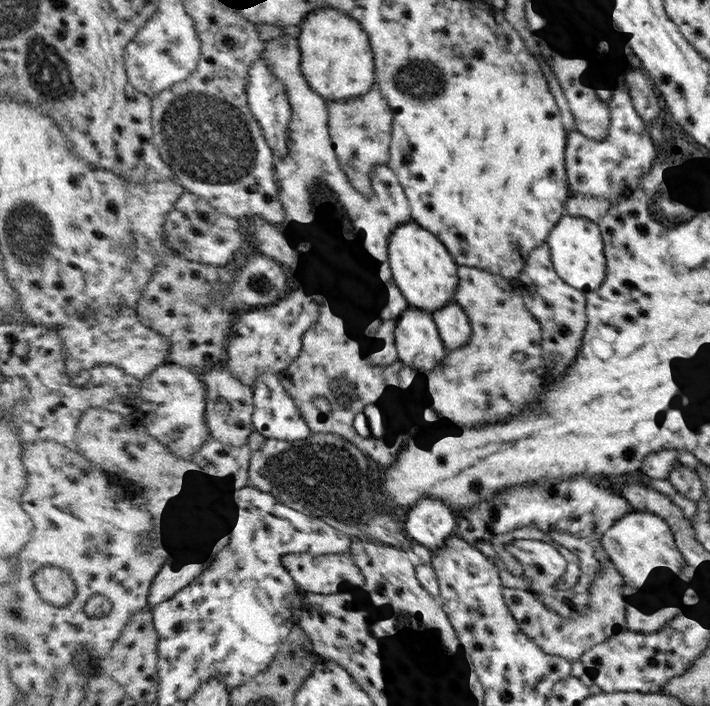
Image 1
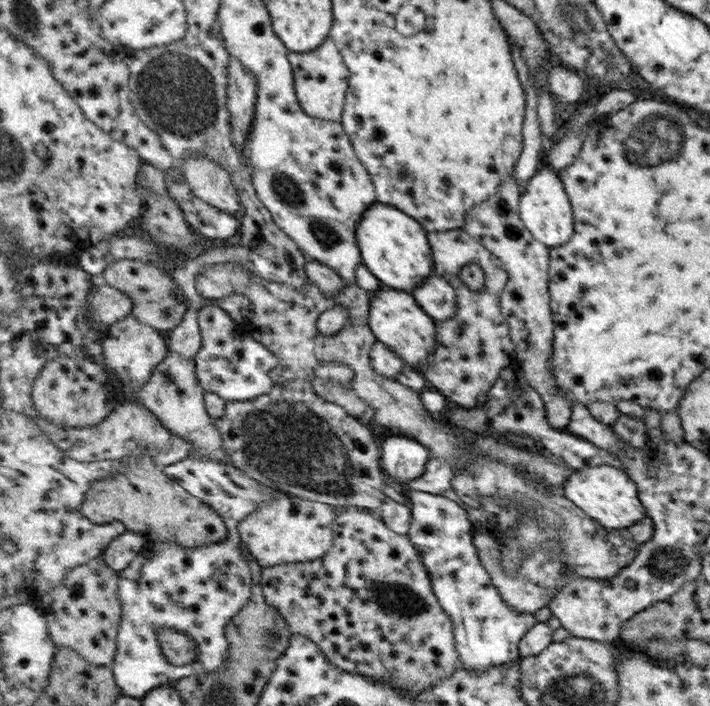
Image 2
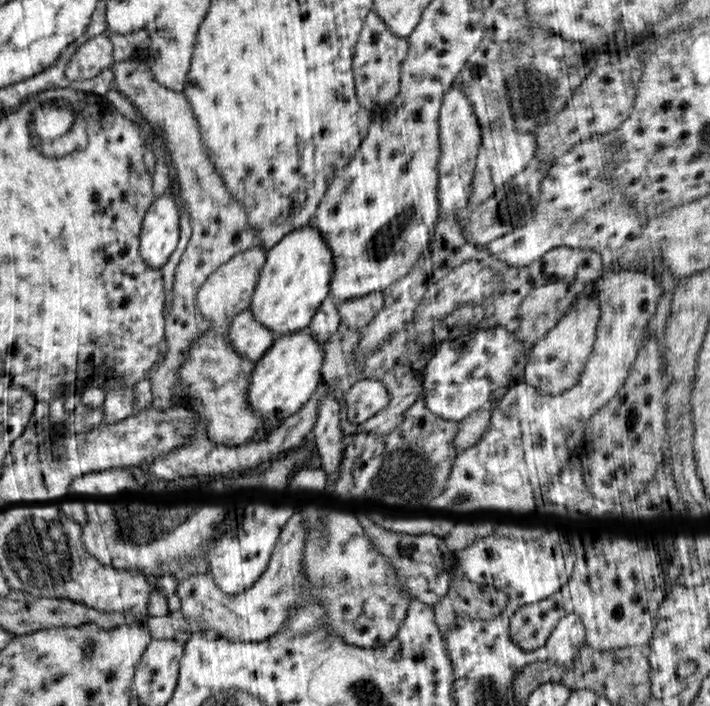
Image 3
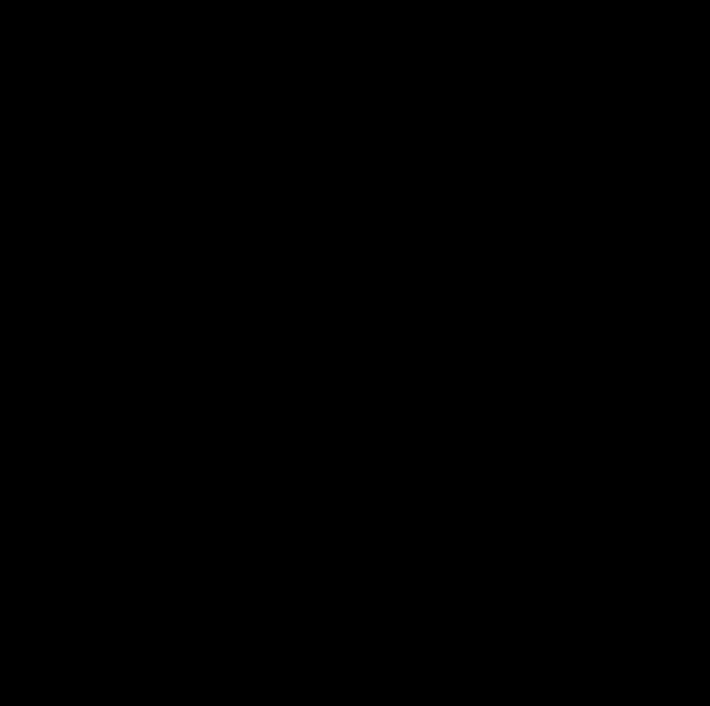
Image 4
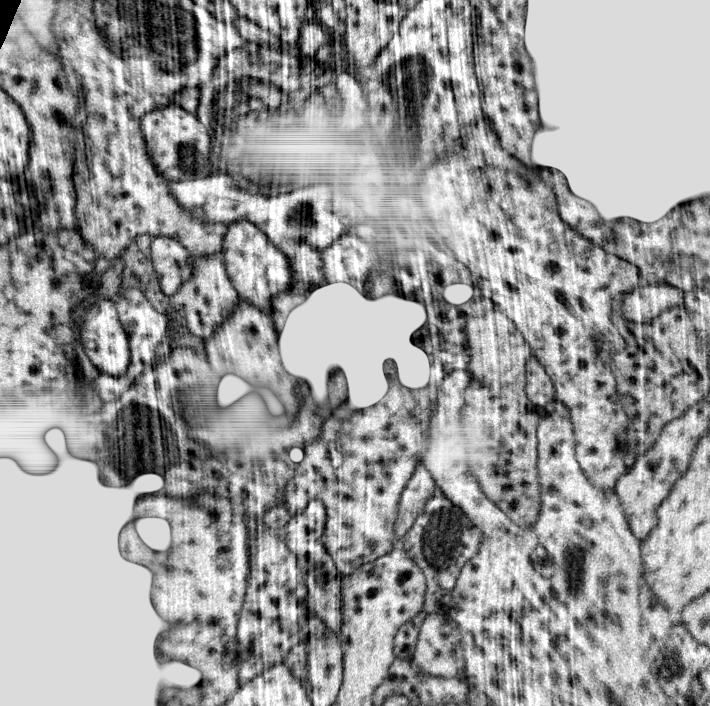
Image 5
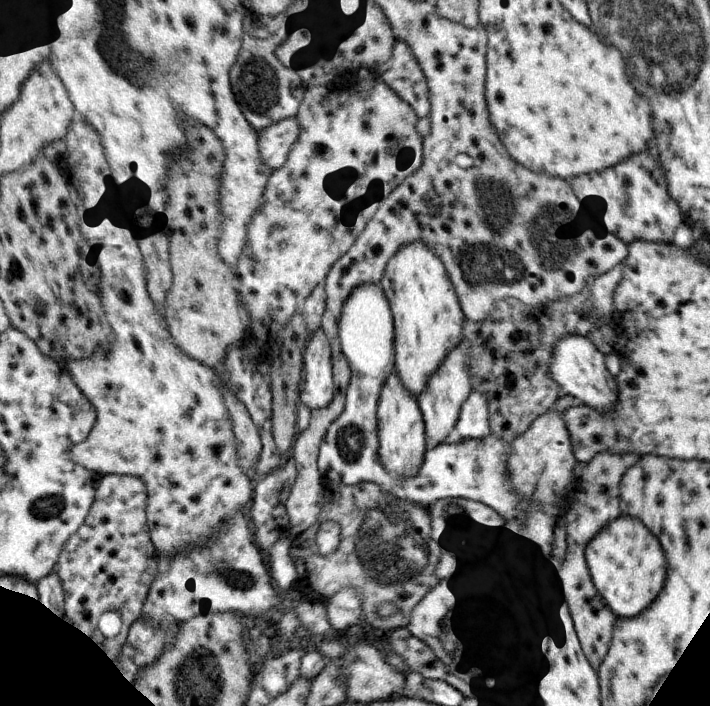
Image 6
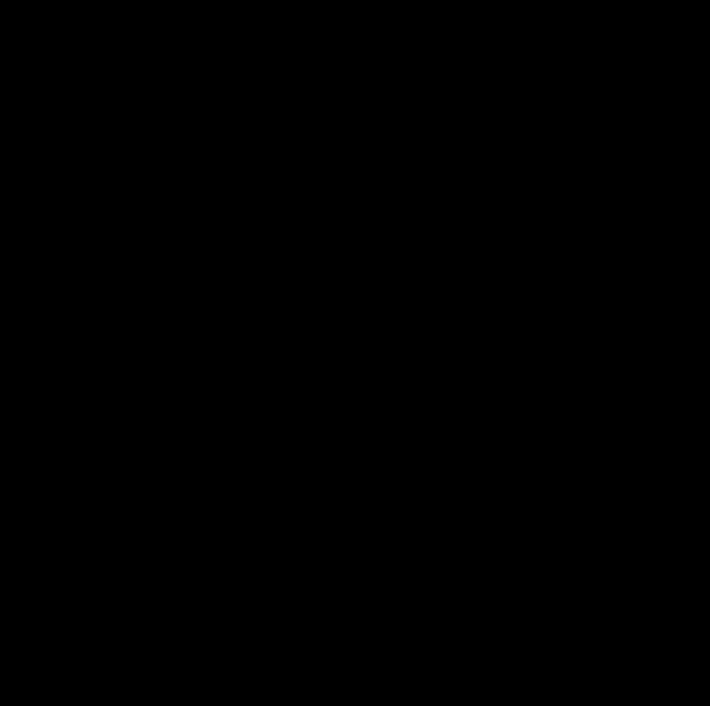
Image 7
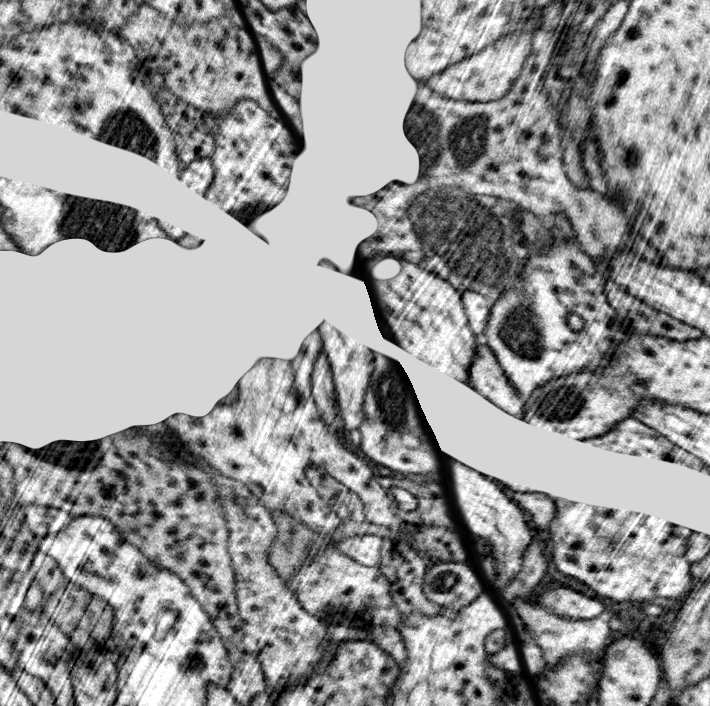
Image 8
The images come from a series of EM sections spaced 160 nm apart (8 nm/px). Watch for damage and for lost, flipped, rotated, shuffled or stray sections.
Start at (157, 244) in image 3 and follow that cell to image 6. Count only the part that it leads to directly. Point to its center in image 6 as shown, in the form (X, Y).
(578, 366)

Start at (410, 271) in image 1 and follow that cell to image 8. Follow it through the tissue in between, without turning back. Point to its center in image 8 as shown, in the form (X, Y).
(436, 344)

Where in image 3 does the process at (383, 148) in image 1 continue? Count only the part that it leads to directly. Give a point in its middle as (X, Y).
(375, 60)

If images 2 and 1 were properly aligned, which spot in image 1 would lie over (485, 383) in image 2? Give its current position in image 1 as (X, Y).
(515, 424)

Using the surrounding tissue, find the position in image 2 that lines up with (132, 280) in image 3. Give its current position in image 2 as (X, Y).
(589, 269)

